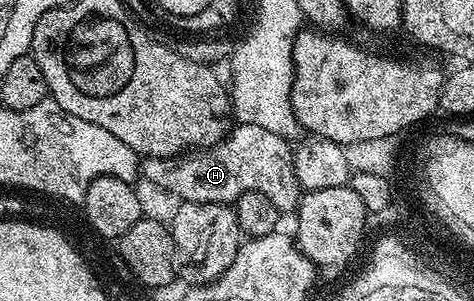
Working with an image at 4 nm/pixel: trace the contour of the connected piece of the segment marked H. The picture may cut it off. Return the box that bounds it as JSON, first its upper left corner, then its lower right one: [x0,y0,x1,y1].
[140,124,304,214]

